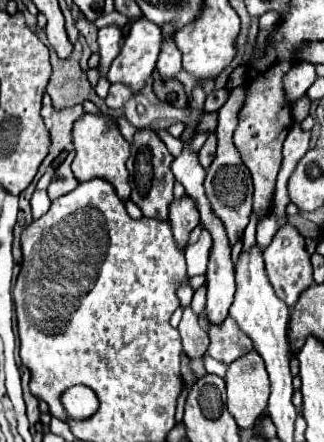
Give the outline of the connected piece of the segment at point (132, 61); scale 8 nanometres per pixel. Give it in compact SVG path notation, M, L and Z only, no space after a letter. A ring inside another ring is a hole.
M144 17L135 21L121 53L109 67L107 79L111 83L123 83L133 95L139 95L145 83L151 79L157 55L161 53L161 43L163 31L158 25Z

